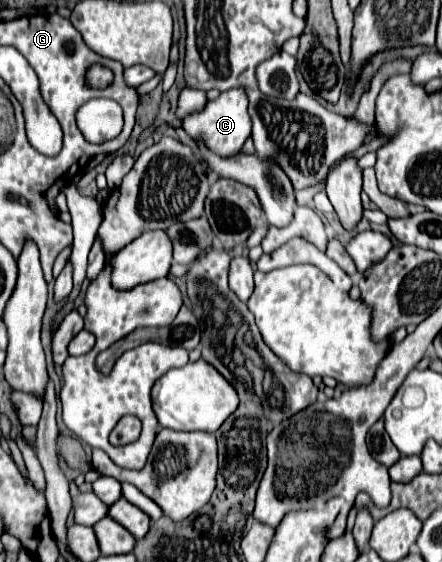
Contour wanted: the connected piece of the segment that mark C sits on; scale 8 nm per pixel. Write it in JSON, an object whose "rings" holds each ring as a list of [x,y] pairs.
{"rings":[[[234,88],[228,92],[222,92],[216,100],[210,100],[204,108],[204,112],[198,112],[196,116],[188,116],[184,120],[182,128],[186,134],[198,142],[202,142],[210,152],[226,158],[226,156],[236,156],[246,142],[246,138],[252,132],[250,116],[248,116],[248,100],[242,88]]]}

